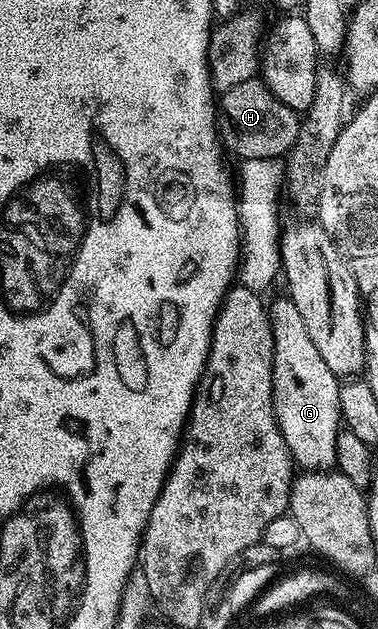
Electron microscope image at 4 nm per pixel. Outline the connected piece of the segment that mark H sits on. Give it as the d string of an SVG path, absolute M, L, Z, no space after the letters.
M257 76L221 93L217 105L217 134L223 149L230 150L241 161L281 159L297 142L300 119L299 113L287 102L278 100L263 79Z

